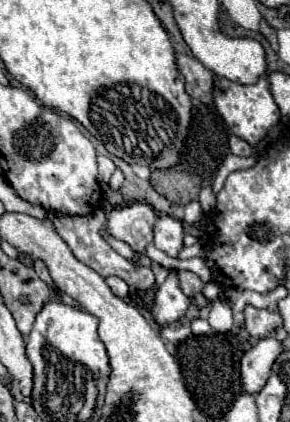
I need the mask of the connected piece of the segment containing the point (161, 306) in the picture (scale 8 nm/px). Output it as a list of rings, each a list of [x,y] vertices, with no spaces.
[[[171,273],[165,283],[155,291],[155,299],[149,307],[149,313],[153,317],[153,321],[163,329],[169,323],[175,323],[177,319],[181,319],[187,309],[191,305],[191,297],[187,297],[177,283],[175,273]]]

